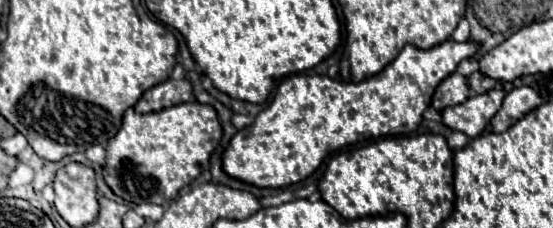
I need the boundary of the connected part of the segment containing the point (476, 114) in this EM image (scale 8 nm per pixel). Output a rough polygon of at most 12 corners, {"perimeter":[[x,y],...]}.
{"perimeter":[[501,86],[443,110],[443,122],[469,138],[485,132],[505,92]]}

